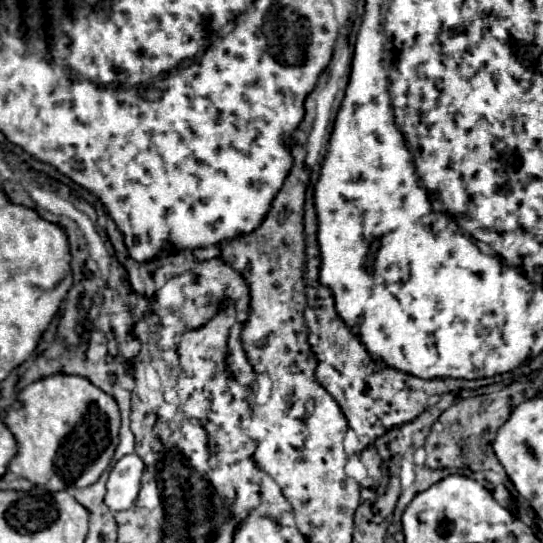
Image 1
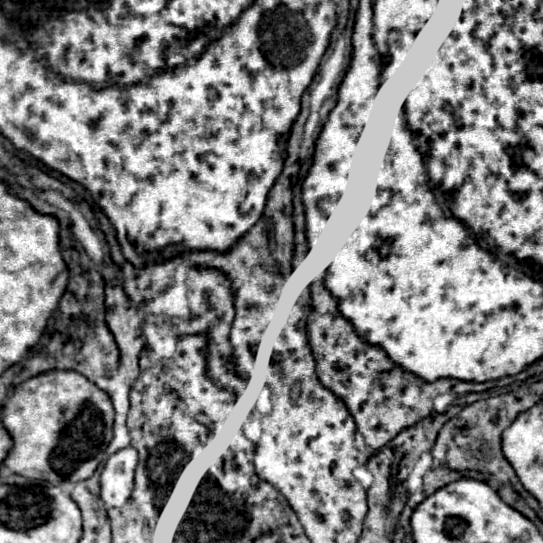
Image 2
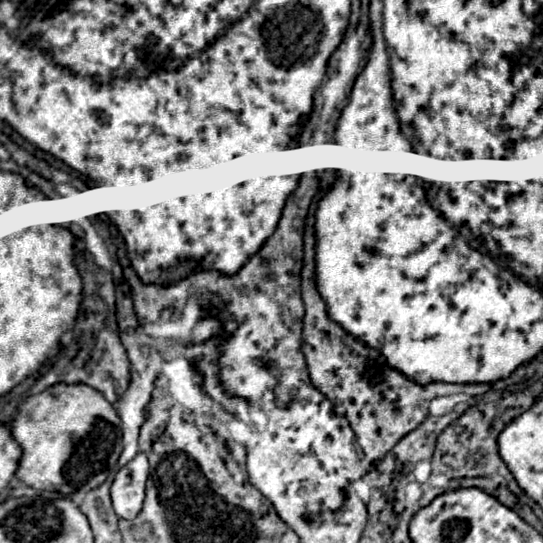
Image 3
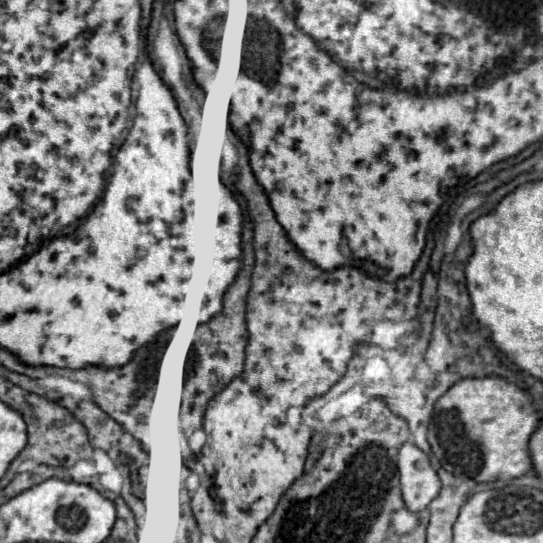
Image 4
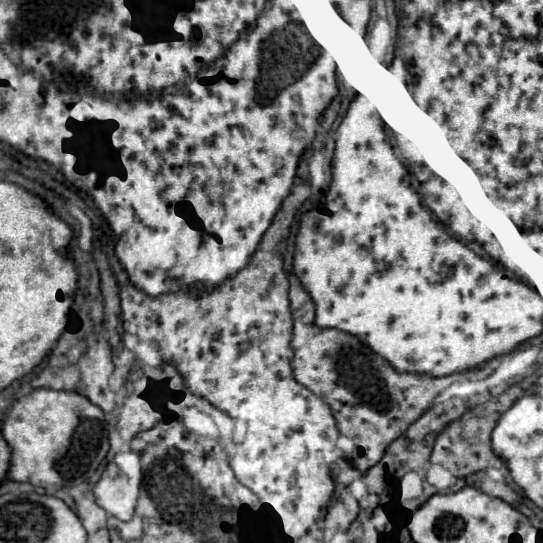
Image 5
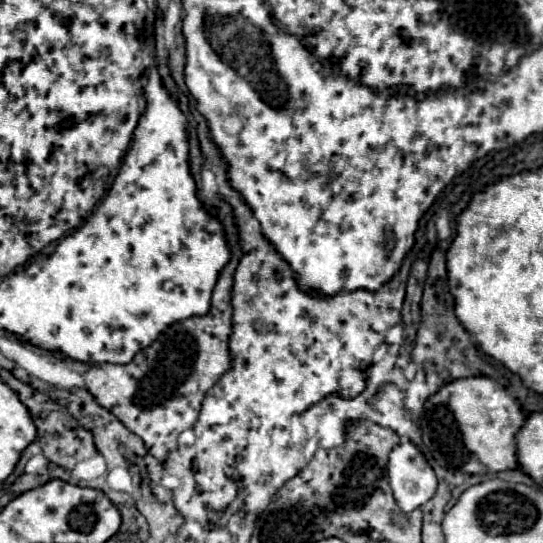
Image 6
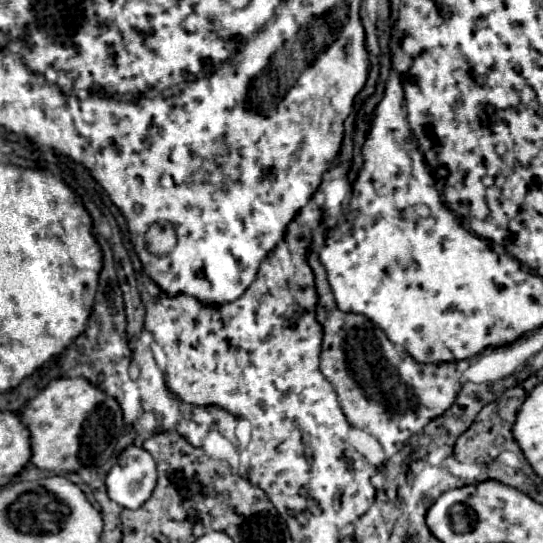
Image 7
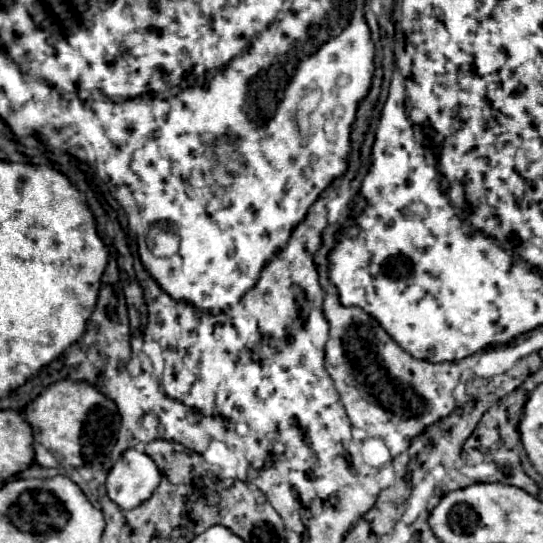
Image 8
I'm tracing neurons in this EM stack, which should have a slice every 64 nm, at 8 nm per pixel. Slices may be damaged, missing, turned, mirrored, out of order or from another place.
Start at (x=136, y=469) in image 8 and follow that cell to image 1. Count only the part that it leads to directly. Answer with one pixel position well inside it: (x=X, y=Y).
(x=124, y=482)

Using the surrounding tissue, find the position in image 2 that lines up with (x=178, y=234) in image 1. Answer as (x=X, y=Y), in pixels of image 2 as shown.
(x=172, y=231)

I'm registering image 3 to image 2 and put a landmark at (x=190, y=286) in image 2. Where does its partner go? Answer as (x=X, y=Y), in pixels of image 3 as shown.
(x=198, y=301)

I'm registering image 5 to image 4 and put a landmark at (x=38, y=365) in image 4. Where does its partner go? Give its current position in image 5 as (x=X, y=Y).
(x=470, y=376)

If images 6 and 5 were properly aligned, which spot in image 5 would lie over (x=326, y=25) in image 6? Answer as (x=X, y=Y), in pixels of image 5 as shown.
(x=210, y=29)

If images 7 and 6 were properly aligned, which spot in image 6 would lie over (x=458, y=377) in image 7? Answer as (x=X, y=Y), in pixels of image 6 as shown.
(x=84, y=377)

